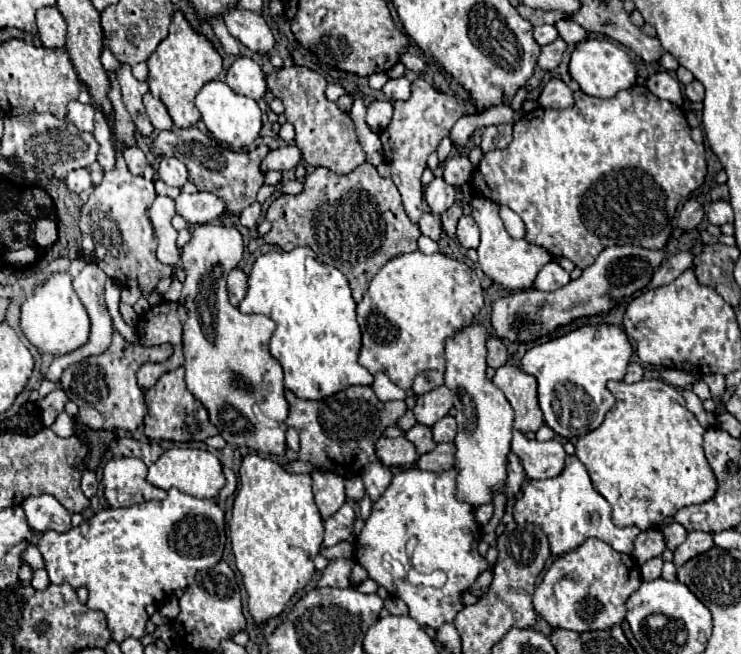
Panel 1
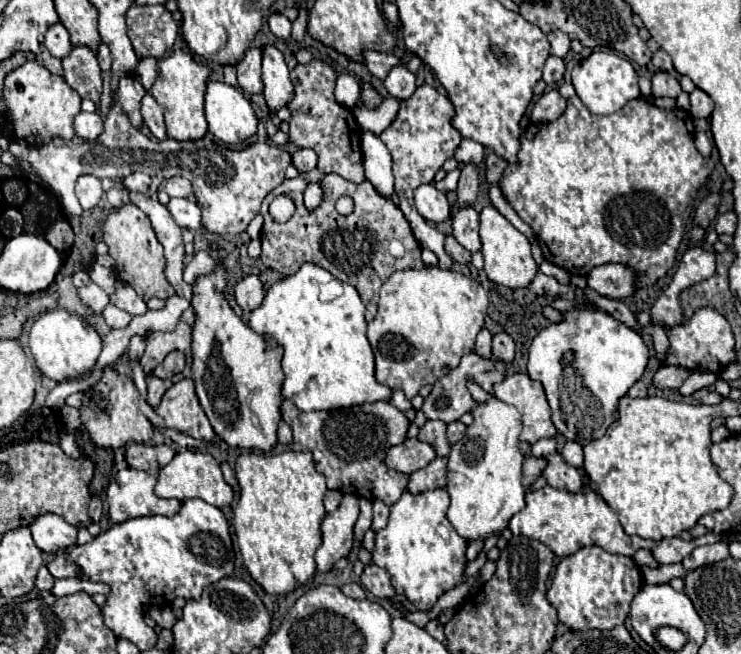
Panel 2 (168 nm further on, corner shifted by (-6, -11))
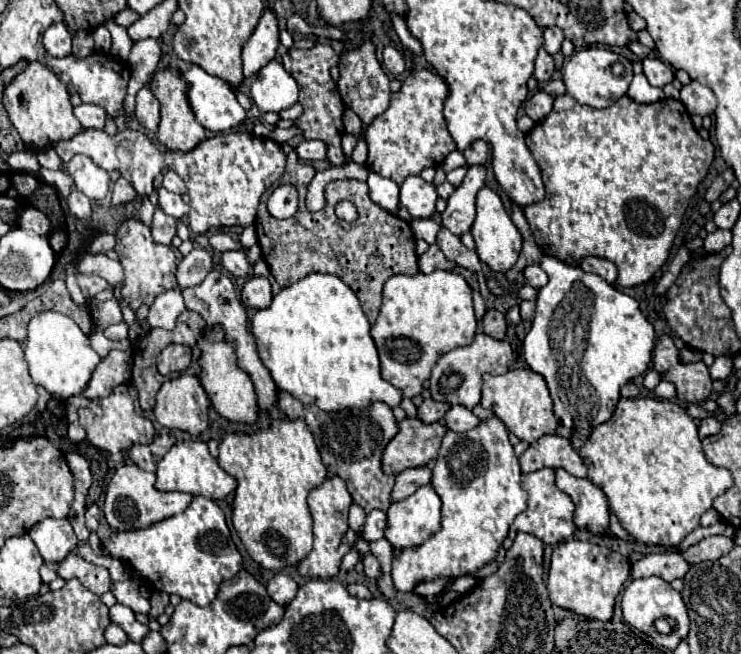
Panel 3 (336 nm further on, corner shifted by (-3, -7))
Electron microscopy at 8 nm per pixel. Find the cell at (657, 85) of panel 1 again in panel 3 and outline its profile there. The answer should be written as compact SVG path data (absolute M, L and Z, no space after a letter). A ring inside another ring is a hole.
M645 57L643 59L643 73L649 79L649 83L655 87L663 87L663 85L671 83L675 77L673 67L669 63L661 61L659 57Z

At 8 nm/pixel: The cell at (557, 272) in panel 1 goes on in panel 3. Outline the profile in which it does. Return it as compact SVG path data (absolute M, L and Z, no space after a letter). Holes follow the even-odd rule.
M529 265L529 267L523 269L523 279L525 279L527 285L539 289L547 283L547 273L539 265Z

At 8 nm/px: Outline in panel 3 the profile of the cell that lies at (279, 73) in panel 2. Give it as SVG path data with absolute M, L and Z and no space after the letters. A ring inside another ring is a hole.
M279 61L267 63L251 85L251 99L261 113L279 113L297 103L297 83Z

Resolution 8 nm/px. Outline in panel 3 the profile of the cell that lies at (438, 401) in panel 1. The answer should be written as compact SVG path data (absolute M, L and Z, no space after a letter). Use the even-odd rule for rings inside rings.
M477 333L475 341L467 347L455 347L447 355L439 359L439 363L431 371L431 397L435 401L447 401L451 405L465 405L473 409L481 399L483 387L483 373L507 373L513 363L513 349L507 339L493 339L485 333Z

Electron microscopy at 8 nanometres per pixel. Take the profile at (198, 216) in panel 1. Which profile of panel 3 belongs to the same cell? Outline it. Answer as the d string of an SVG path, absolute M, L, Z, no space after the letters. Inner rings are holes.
M159 187L157 193L159 193L159 207L161 207L167 215L171 215L171 217L175 217L175 219L183 219L183 217L189 213L189 205L181 199L181 195L171 193L171 191L163 189L163 187Z

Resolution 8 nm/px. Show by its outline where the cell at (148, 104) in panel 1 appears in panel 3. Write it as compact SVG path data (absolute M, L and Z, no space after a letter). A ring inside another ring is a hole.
M143 87L137 93L135 117L137 117L139 125L145 127L147 131L153 131L153 133L157 131L157 125L159 125L159 101L149 91L149 87Z

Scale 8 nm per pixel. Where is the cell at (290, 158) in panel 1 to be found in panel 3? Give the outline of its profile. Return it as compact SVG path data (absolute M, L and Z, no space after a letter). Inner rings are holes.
M319 139L301 141L301 145L295 151L303 161L317 161L317 159L325 159L327 157L327 143L319 141Z

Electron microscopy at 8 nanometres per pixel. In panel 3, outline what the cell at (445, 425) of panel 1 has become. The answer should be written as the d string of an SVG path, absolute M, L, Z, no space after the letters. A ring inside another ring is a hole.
M453 405L447 415L445 415L445 425L451 429L451 431L457 431L457 433L463 433L463 431L469 431L473 427L477 427L481 423L481 419L467 407L459 407L459 405Z

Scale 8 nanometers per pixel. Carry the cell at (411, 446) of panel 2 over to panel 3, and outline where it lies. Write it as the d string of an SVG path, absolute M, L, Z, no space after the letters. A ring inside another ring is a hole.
M403 419L399 433L389 441L383 451L381 469L387 475L399 475L409 467L429 465L441 447L447 431L443 423L419 423L419 419Z

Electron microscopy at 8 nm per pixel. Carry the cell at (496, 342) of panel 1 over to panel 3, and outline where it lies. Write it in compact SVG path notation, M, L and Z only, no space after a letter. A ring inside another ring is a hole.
M489 309L483 319L481 319L481 325L483 325L483 331L495 339L505 339L505 329L507 329L507 323L505 323L505 315L497 309Z

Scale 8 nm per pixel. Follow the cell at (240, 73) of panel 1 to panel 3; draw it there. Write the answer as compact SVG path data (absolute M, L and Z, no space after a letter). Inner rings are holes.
M265 9L251 39L243 47L243 75L251 77L271 59L275 59L277 45L279 45L277 17L271 9Z

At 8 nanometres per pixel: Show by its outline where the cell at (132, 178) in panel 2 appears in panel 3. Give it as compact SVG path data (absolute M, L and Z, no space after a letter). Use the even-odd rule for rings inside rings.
M119 177L113 185L113 193L111 193L111 205L123 205L129 203L137 197L135 189L131 187L131 183L125 177Z

